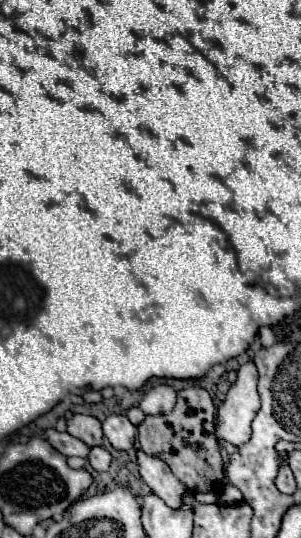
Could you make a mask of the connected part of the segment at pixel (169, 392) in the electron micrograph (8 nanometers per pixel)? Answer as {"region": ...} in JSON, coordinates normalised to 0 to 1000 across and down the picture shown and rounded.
{"region":[[[551,712],[512,716],[465,745],[465,757],[485,771],[565,768],[578,760],[578,753],[585,753],[585,727],[578,727],[578,719],[551,716]]]}

